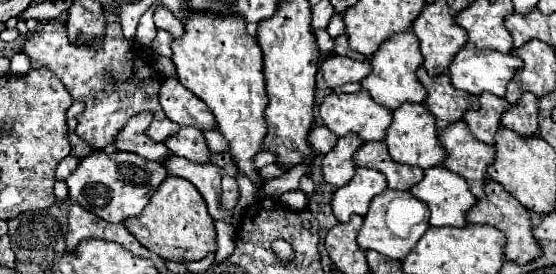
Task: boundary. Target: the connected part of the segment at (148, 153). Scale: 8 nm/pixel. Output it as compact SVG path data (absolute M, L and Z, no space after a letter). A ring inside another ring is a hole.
M140 113L136 117L132 117L132 121L128 123L128 127L124 127L120 131L120 137L116 137L116 147L120 151L130 151L136 153L148 161L156 161L156 163L166 163L168 157L172 157L174 153L164 145L164 143L156 143L150 137L144 135L144 129L150 125L150 113Z

